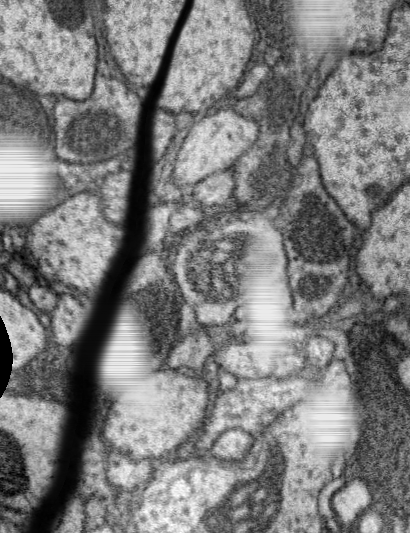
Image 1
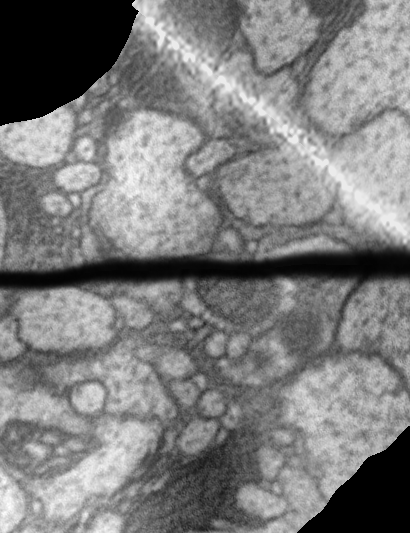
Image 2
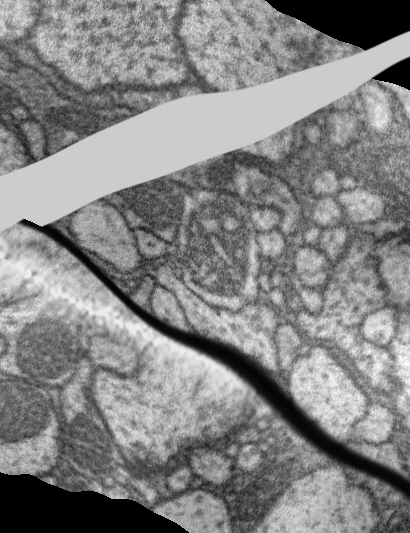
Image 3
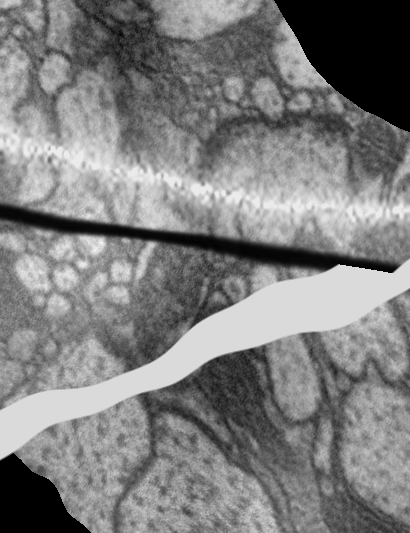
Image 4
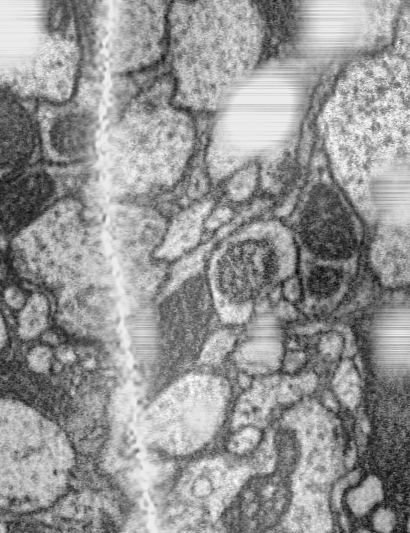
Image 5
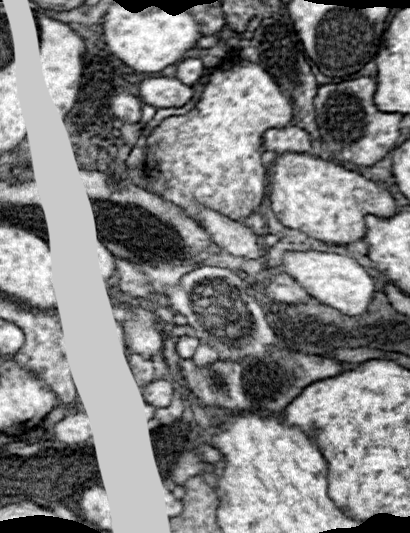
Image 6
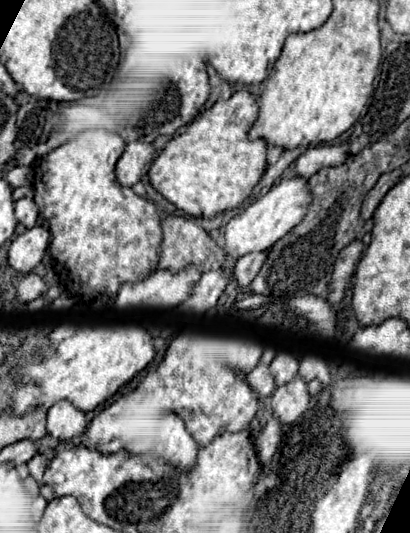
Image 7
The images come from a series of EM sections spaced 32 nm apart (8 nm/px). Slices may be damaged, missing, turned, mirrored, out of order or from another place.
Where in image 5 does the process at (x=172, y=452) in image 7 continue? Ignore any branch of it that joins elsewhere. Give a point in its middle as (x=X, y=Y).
(x=243, y=442)

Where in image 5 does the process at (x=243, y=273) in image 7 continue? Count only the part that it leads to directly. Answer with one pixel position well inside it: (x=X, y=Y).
(x=242, y=187)

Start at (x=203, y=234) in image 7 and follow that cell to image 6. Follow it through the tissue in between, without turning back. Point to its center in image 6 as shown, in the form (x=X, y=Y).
(x=254, y=223)

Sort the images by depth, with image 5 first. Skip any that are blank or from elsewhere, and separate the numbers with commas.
5, 1, 6, 2, 3, 4, 7

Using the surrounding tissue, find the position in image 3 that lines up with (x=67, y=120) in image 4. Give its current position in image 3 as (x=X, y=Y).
(x=348, y=395)

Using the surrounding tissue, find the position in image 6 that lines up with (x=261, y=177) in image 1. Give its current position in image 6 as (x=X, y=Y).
(x=312, y=327)

